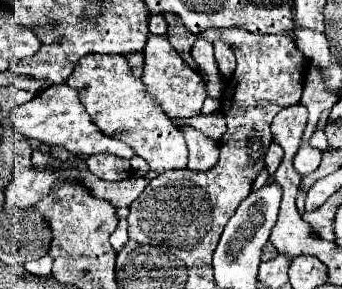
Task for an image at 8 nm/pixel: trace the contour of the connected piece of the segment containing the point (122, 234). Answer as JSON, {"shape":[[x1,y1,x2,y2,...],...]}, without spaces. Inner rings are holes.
{"shape":[[120,218,120,222,118,222,118,228,112,232,112,236,110,236,110,244,112,244,112,248,116,250,116,252,120,252,122,250,122,246,128,242,128,232,126,232,126,218]]}

